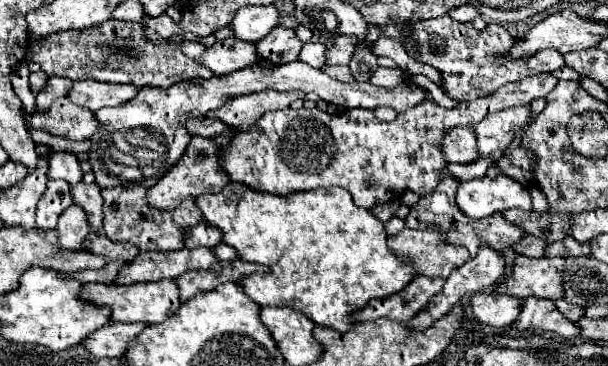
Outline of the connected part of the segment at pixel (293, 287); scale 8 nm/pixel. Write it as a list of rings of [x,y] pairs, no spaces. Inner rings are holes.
[[[230,182],[230,184],[228,184],[222,192],[218,192],[218,194],[202,194],[202,196],[198,196],[198,198],[196,198],[196,206],[202,210],[202,214],[204,214],[204,218],[206,218],[208,224],[212,224],[212,226],[216,226],[216,228],[220,228],[220,230],[224,232],[224,242],[226,242],[228,246],[234,246],[234,248],[238,250],[238,254],[240,254],[242,260],[260,262],[260,264],[266,264],[266,266],[270,268],[268,274],[258,274],[258,272],[256,272],[256,274],[246,276],[246,278],[240,280],[240,284],[244,286],[244,292],[246,292],[254,302],[258,302],[260,306],[290,306],[290,308],[296,308],[296,310],[304,312],[304,314],[306,314],[310,320],[314,320],[316,324],[320,324],[320,326],[330,326],[330,328],[334,328],[334,330],[338,330],[338,332],[350,330],[350,326],[354,326],[352,314],[356,314],[358,310],[362,310],[362,306],[366,306],[372,298],[386,298],[386,296],[390,296],[390,294],[396,294],[398,290],[406,288],[406,286],[414,280],[414,276],[416,276],[416,272],[414,272],[414,268],[410,266],[410,262],[406,262],[404,258],[398,258],[398,256],[388,248],[388,244],[386,244],[388,234],[386,234],[384,224],[382,224],[370,210],[354,206],[350,192],[346,192],[346,190],[342,190],[342,188],[326,188],[326,190],[324,190],[324,188],[316,188],[316,190],[310,190],[310,192],[294,192],[294,194],[290,194],[290,196],[288,196],[288,194],[286,194],[286,196],[276,196],[276,194],[268,194],[268,192],[250,190],[250,188],[244,186],[244,184],[234,184],[234,182]]]

